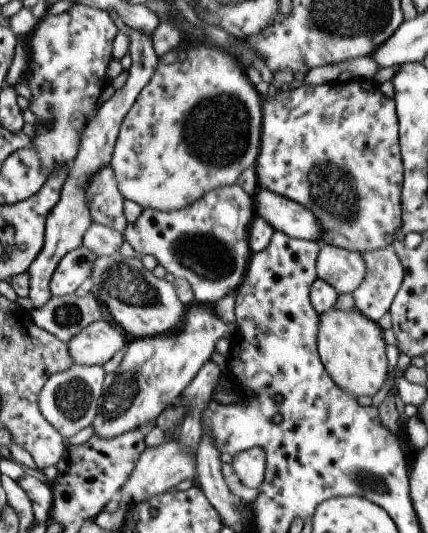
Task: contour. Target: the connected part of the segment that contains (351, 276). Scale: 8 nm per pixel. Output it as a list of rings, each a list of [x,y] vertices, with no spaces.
[[[321,245],[315,261],[318,278],[328,283],[337,294],[352,293],[364,279],[366,266],[362,256],[344,248]]]

